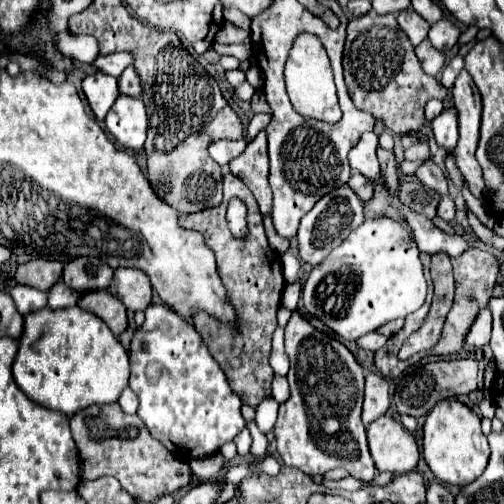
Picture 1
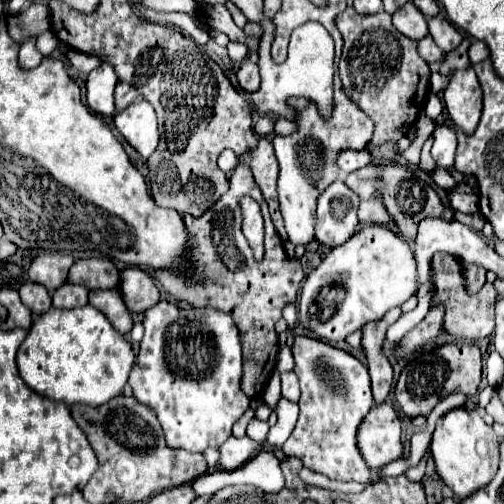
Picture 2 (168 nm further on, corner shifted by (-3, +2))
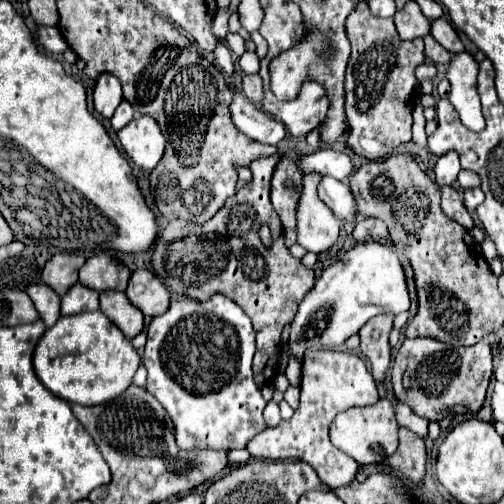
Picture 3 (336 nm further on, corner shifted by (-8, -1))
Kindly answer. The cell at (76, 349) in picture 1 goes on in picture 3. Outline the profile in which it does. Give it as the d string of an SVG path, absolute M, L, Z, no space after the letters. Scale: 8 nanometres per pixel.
M100 310L62 316L48 328L34 350L34 370L40 382L58 398L70 404L96 406L118 398L140 366L130 340Z

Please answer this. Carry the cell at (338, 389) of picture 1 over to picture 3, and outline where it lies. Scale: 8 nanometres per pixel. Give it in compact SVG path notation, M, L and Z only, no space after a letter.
M308 350L302 362L302 396L300 408L288 422L280 422L276 428L264 430L248 442L248 450L256 460L302 460L308 462L320 480L328 484L332 490L346 486L354 480L358 472L356 460L336 450L330 444L328 430L330 422L336 414L352 408L352 406L370 406L376 404L380 394L372 372L366 362L350 352L334 352L334 350Z

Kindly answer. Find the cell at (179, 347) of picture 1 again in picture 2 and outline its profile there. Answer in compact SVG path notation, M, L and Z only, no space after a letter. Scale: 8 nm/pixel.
M159 301L157 305L153 305L151 309L145 311L145 319L143 319L143 325L145 325L145 335L141 339L141 347L139 347L139 355L135 359L135 365L131 369L131 375L129 375L129 385L133 387L133 395L139 403L151 407L163 427L163 433L165 433L165 439L167 439L167 445L171 447L181 447L185 451L191 451L191 453L203 453L205 449L209 447L219 447L223 445L223 441L227 441L231 437L231 427L235 421L239 421L243 417L243 413L247 411L249 407L249 397L241 391L239 387L239 379L241 379L241 343L239 343L239 331L237 331L237 325L233 323L233 319L227 315L227 313L221 313L221 311L215 311L215 309L179 309L175 307L173 303L169 301Z

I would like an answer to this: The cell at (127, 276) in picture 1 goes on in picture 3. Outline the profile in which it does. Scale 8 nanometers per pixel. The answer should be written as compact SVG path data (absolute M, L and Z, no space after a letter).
M136 270L126 288L128 300L138 306L144 316L158 316L168 310L170 294L150 270Z

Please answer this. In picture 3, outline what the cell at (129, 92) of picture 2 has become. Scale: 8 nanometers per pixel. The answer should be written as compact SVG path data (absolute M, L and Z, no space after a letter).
M122 100L120 102L120 106L116 108L116 112L114 112L114 116L112 116L112 128L116 130L116 132L120 132L120 128L124 128L130 120L132 120L132 114L134 114L134 110L132 110L132 106L126 102L126 100Z

